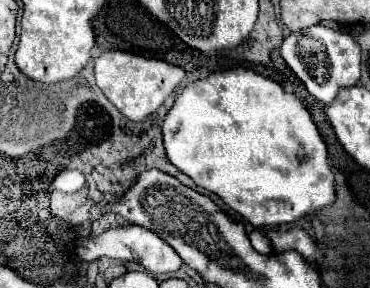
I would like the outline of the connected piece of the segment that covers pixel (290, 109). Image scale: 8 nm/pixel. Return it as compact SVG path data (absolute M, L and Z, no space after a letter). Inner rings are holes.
M221 70L213 72L205 80L189 84L175 100L163 122L163 142L169 160L181 172L185 172L197 186L217 194L253 226L291 224L319 208L335 204L335 182L327 146L319 136L311 114L277 82L253 70Z

